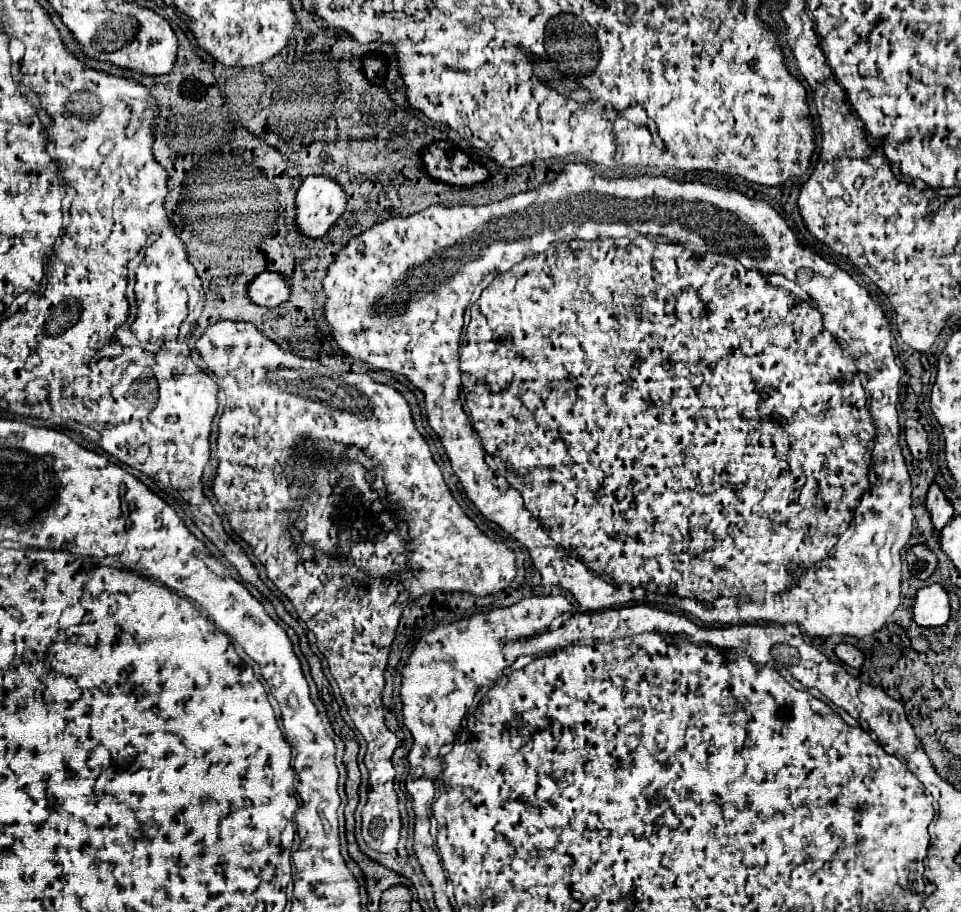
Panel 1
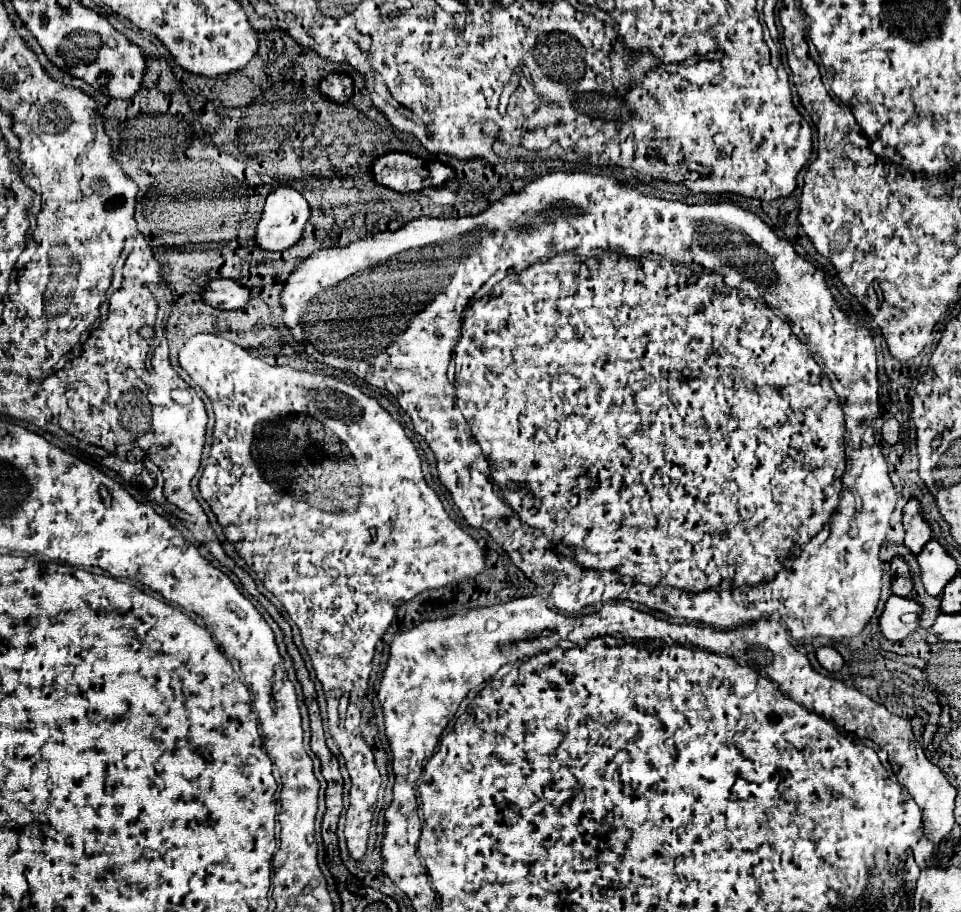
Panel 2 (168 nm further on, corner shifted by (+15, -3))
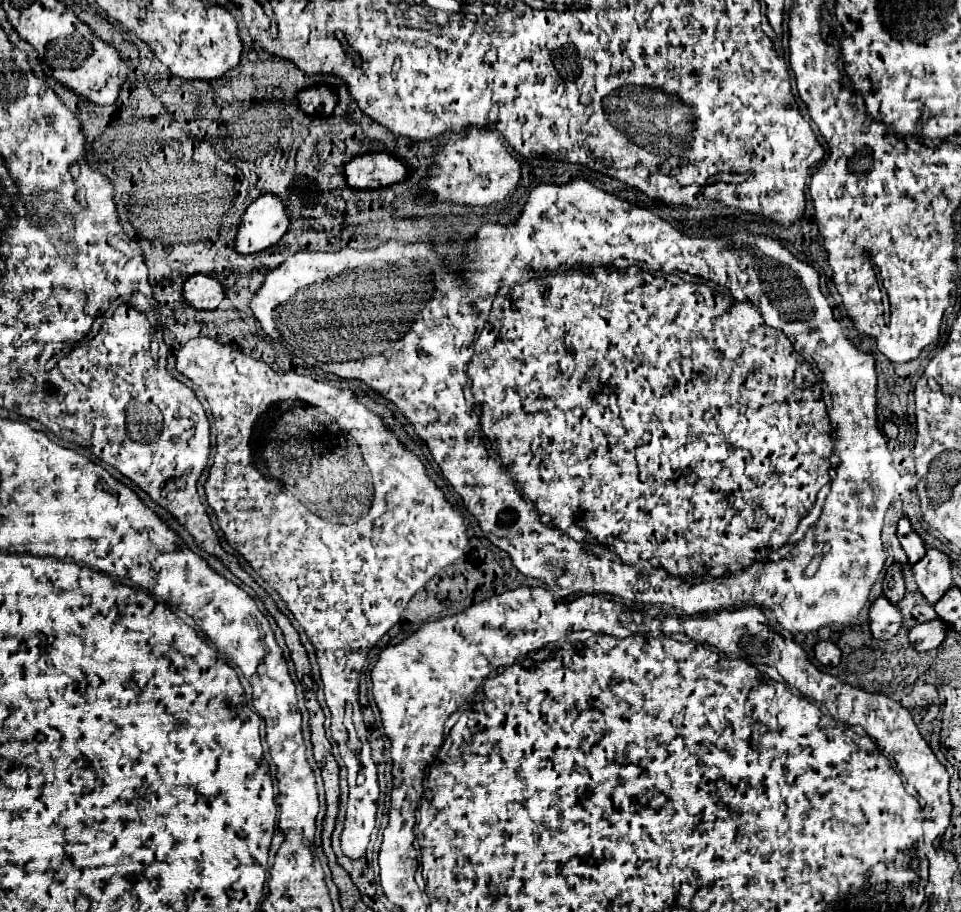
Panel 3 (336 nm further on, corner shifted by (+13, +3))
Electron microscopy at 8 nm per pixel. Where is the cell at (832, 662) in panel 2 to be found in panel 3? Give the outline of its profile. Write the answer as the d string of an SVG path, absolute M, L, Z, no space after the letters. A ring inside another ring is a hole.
M818 642L814 646L814 656L824 666L838 666L840 662L840 650L832 642Z

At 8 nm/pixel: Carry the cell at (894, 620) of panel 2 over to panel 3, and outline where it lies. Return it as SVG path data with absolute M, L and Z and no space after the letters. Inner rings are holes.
M880 596L870 606L870 630L878 640L890 640L902 628L900 606Z

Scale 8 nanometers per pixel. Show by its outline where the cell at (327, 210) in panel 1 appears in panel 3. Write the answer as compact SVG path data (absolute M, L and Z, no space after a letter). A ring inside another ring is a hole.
M260 194L246 210L236 236L236 250L242 254L262 252L282 240L290 226L286 202L278 194Z

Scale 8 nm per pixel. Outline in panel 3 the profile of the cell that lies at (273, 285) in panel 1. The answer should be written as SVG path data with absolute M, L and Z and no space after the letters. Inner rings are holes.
M194 274L184 284L184 298L198 310L214 310L226 298L226 290L212 276Z

